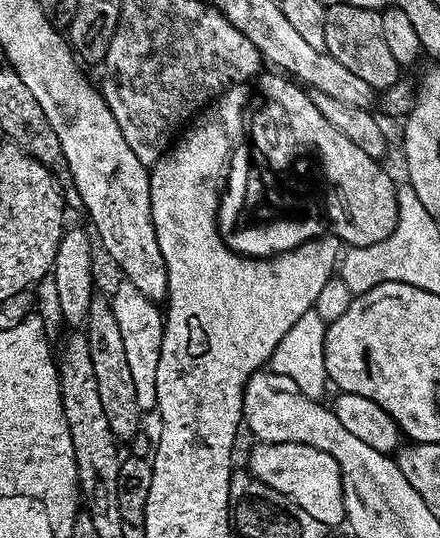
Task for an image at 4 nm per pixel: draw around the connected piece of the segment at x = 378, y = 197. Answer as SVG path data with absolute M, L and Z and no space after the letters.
M264 71L259 77L264 81L264 90L283 103L284 109L288 109L288 117L292 117L292 126L297 135L304 137L304 141L316 144L320 153L324 153L324 165L328 165L328 169L322 177L332 177L332 181L344 189L344 197L348 197L348 202L342 207L343 212L348 213L348 221L334 229L335 235L345 246L354 249L382 243L382 239L390 236L398 223L397 182L392 182L391 175L380 166L383 164L377 158L366 155L366 151L350 143L350 139L346 139L338 127L333 127L326 120L322 111L314 107L305 86L279 71Z

